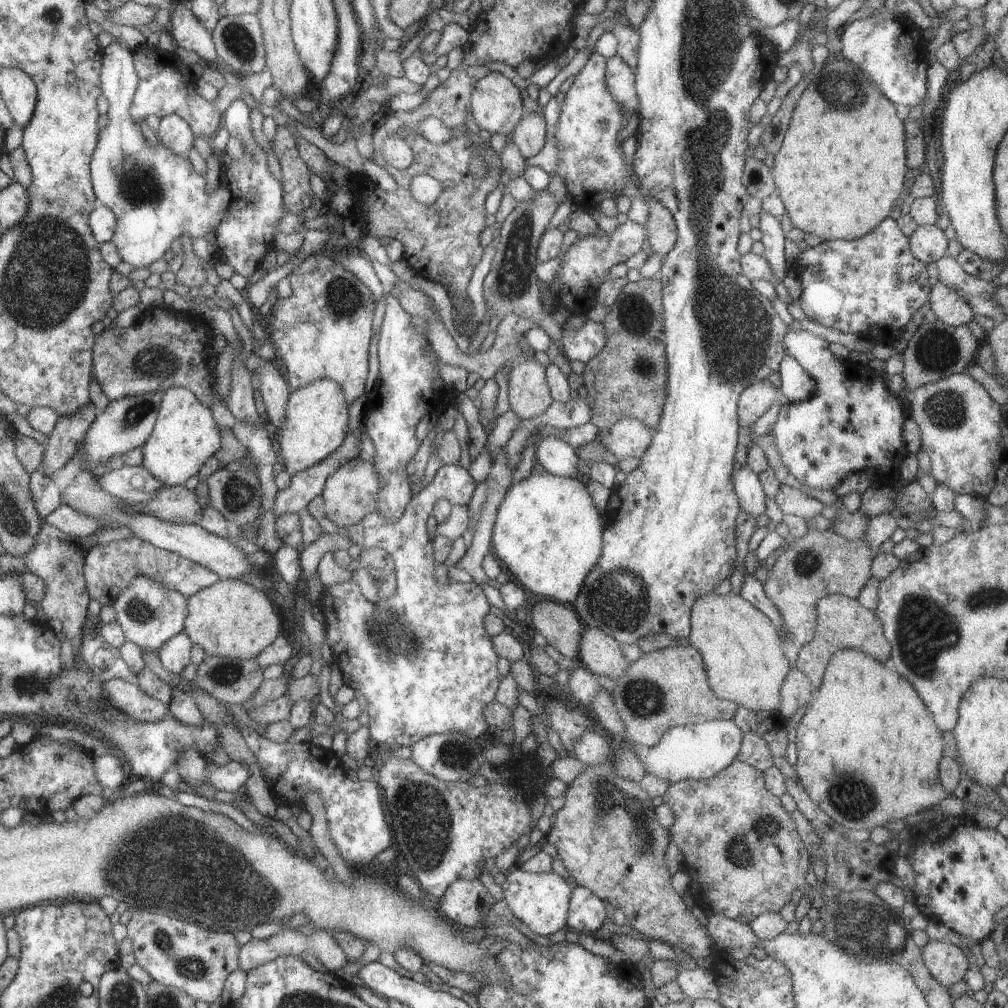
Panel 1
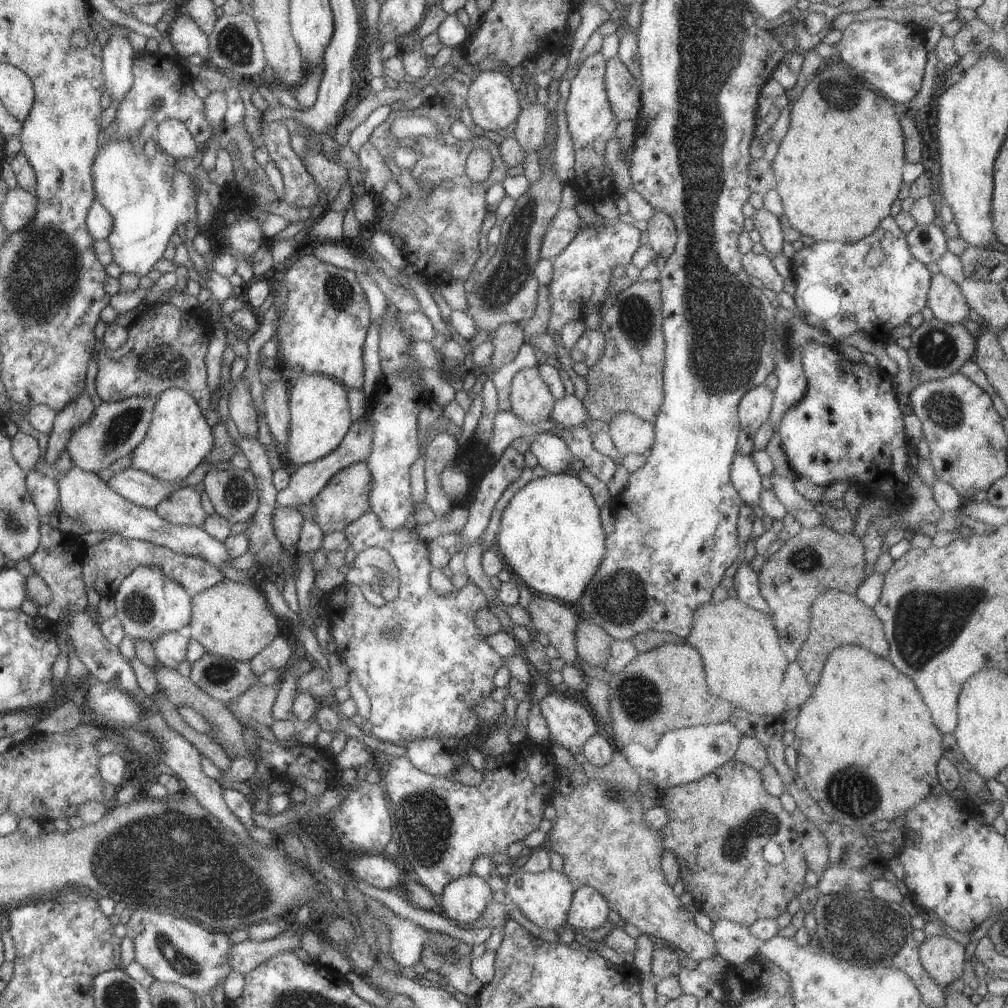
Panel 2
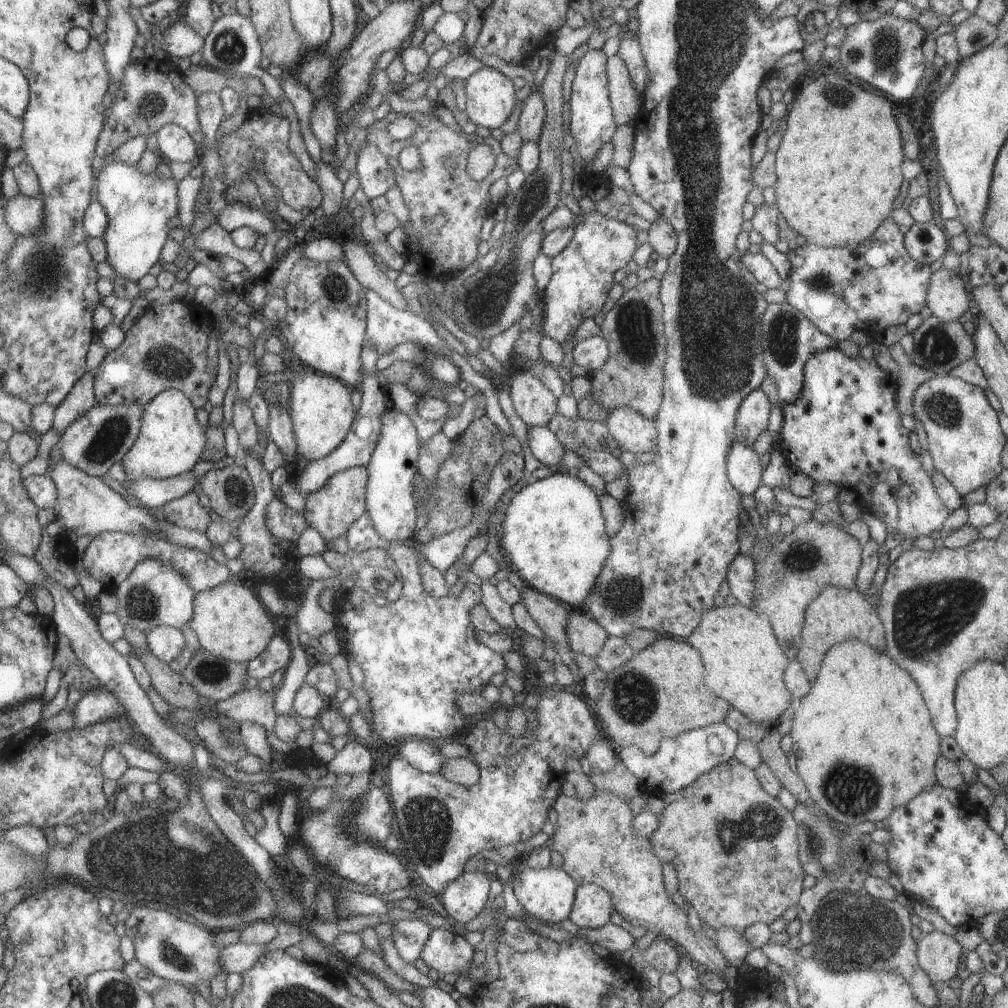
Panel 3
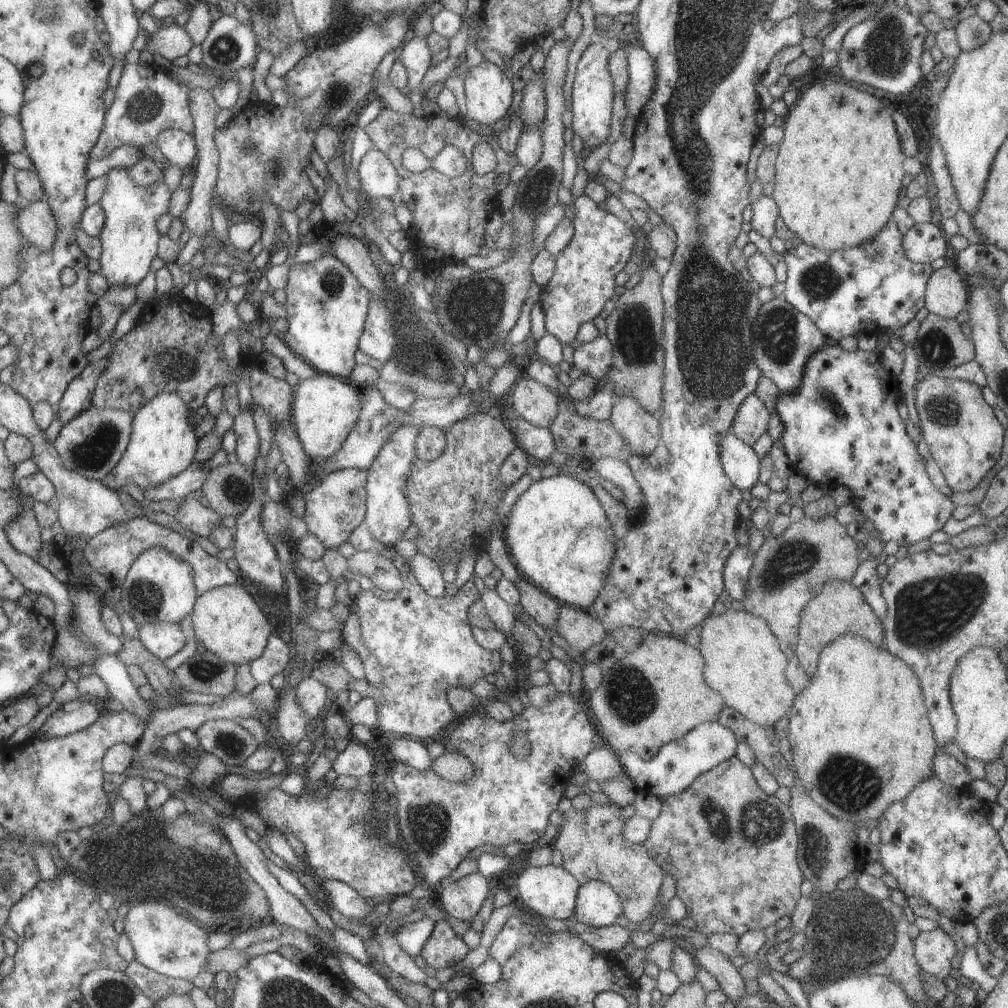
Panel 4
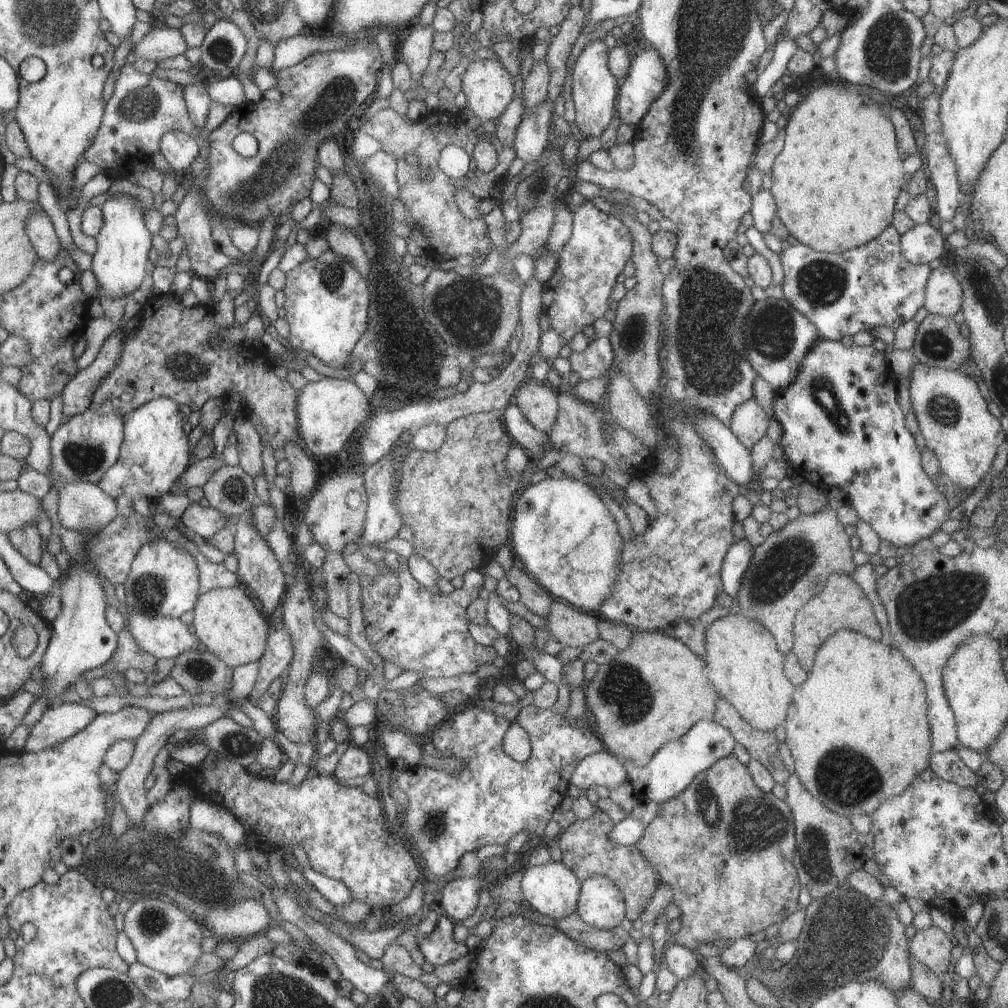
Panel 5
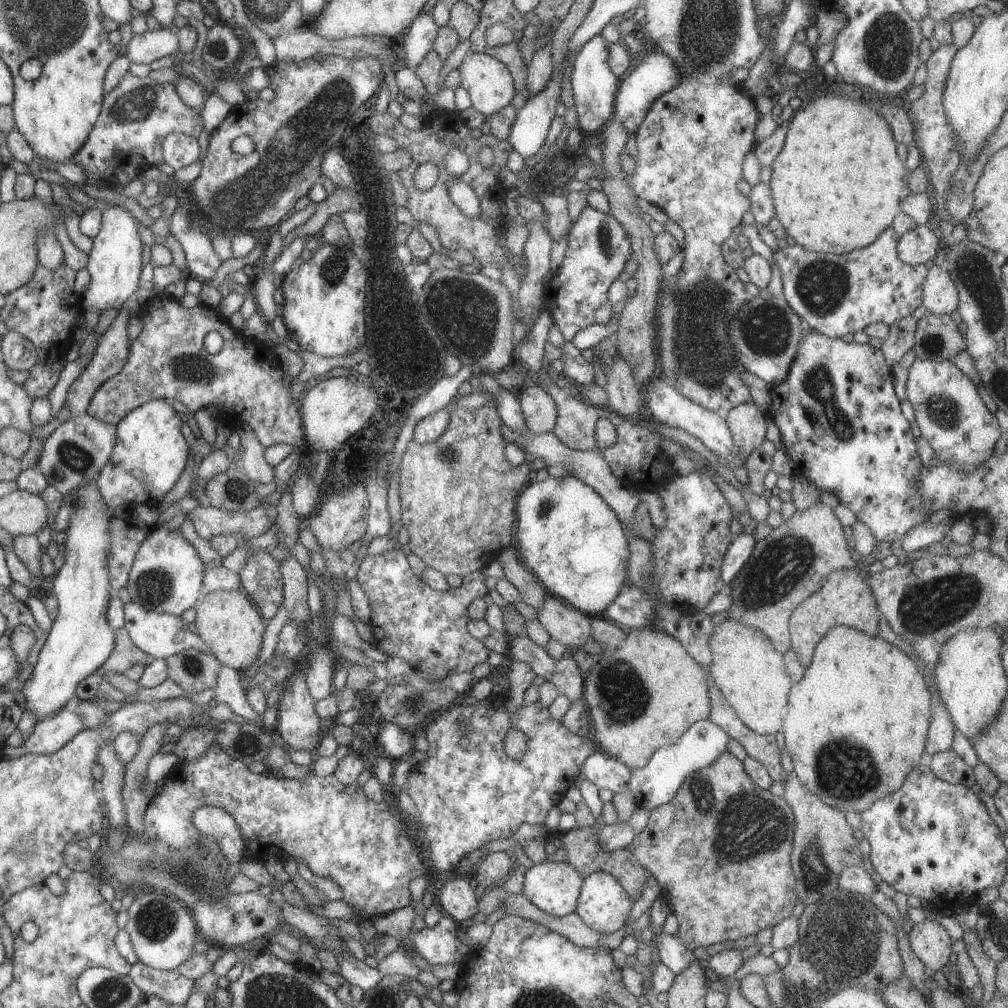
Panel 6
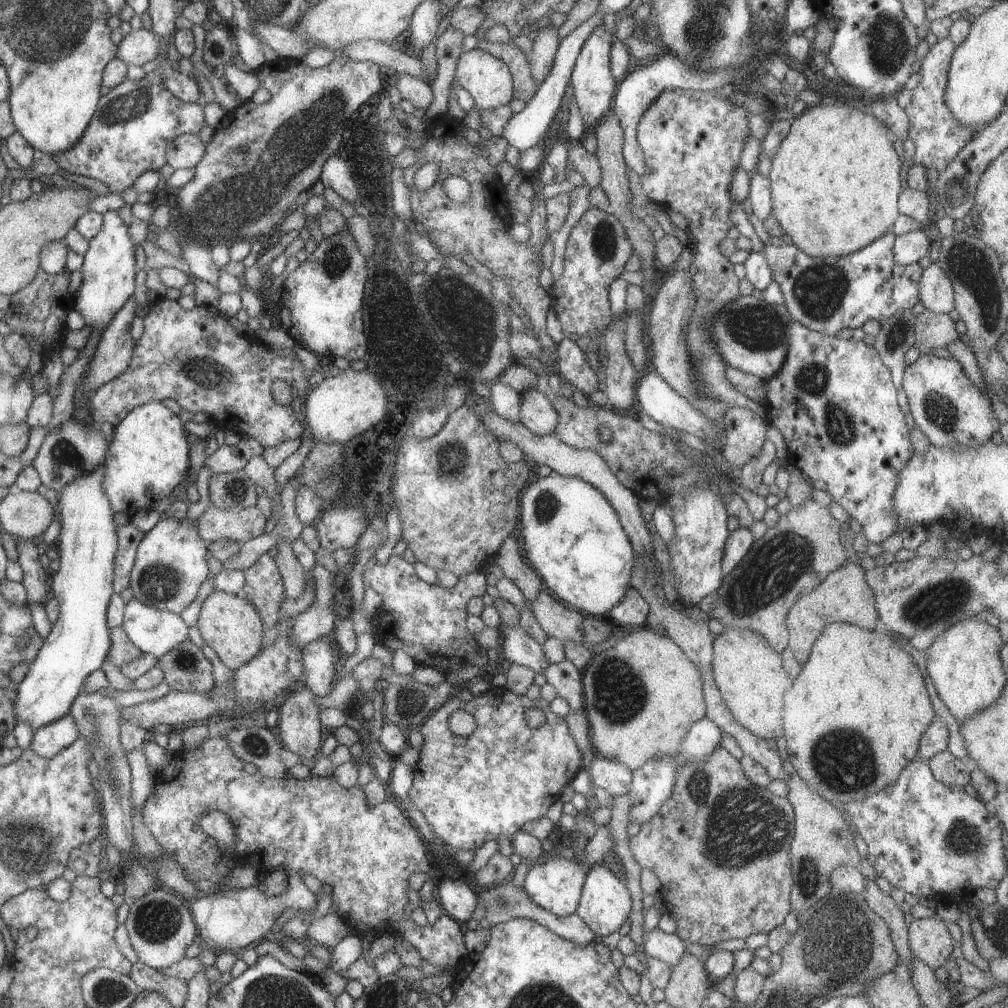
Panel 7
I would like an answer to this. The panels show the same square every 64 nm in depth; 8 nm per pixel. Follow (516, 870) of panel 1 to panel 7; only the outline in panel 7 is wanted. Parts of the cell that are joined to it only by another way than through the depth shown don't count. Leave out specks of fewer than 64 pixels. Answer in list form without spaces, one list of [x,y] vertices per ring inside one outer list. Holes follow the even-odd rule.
[[[596,826],[595,834],[589,840],[589,845],[583,850],[583,856],[579,860],[577,858],[567,860],[555,855],[547,862],[535,863],[526,872],[522,888],[537,906],[547,912],[558,917],[571,916],[577,910],[585,874],[590,866],[602,860],[605,854],[612,850],[611,848],[613,848],[613,840],[611,840],[609,830],[606,826]]]

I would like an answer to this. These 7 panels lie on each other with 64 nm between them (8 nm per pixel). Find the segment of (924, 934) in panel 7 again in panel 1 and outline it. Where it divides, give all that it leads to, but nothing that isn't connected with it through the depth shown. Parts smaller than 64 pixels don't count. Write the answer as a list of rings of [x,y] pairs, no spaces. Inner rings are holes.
[[[929,940],[920,951],[925,968],[942,987],[947,989],[965,976],[966,955],[955,944],[943,940]]]

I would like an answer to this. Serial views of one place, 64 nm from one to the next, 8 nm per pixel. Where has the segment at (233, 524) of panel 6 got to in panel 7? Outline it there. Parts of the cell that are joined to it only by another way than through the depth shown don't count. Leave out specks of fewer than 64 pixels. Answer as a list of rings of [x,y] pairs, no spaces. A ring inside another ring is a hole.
[[[256,507],[221,510],[209,508],[197,516],[199,536],[207,543],[226,538],[235,542],[259,537],[265,530],[266,513]]]

